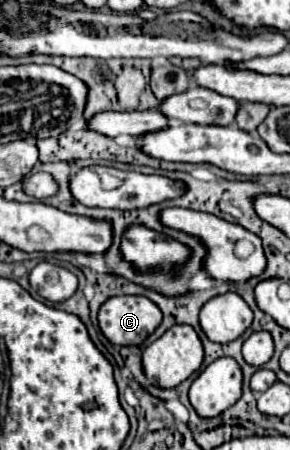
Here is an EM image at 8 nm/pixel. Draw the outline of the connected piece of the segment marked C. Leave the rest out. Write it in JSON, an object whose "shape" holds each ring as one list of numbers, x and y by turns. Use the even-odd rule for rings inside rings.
{"shape":[[144,296,108,298,98,312,102,334,118,346,142,344,162,322,160,308]]}

